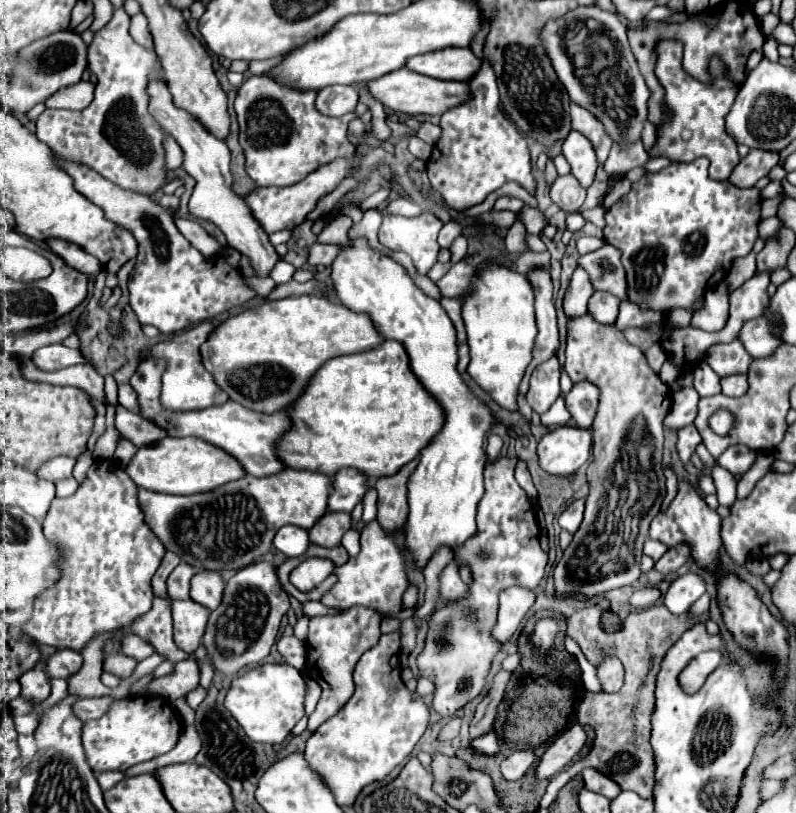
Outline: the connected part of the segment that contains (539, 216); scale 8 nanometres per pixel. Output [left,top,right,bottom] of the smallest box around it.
[521,207,547,235]

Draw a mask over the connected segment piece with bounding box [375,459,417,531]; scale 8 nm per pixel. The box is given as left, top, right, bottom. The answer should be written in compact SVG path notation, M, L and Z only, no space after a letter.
M417 459L401 467L395 475L381 477L379 481L375 481L375 489L379 493L377 521L389 531L401 527L407 519L407 513L409 513L407 481L409 481L409 475L415 471L415 467L417 467Z

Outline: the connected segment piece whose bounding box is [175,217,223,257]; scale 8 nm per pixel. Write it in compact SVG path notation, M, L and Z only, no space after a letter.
M175 217L175 225L201 253L205 253L205 257L213 257L213 255L217 255L223 249L219 245L219 241L215 237L211 237L197 221Z

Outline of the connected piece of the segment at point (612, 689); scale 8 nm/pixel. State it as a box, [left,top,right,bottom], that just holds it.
[595,655,623,693]

